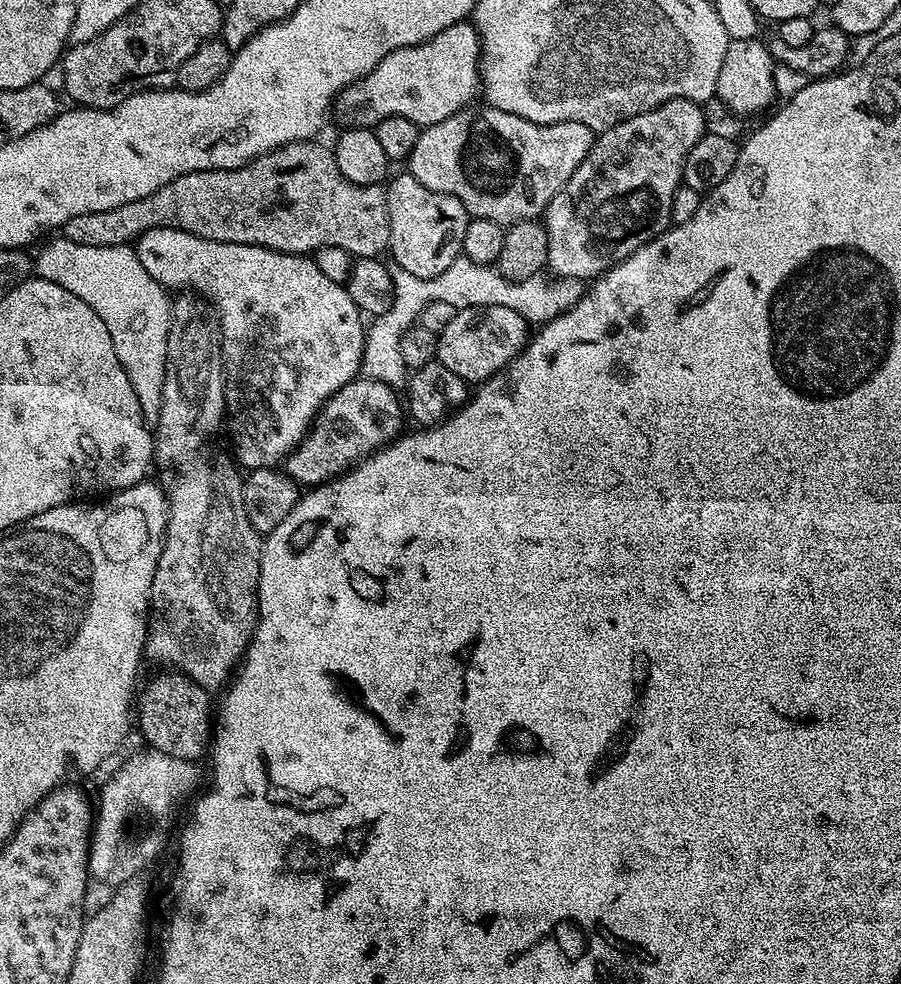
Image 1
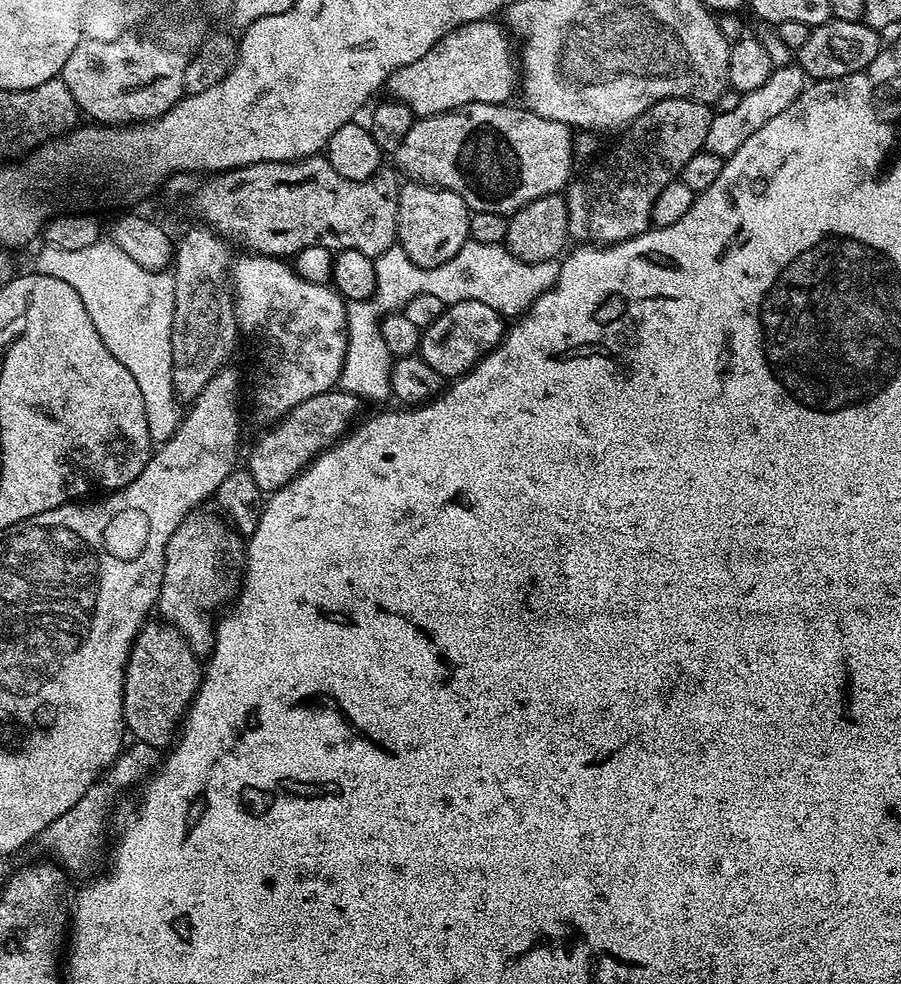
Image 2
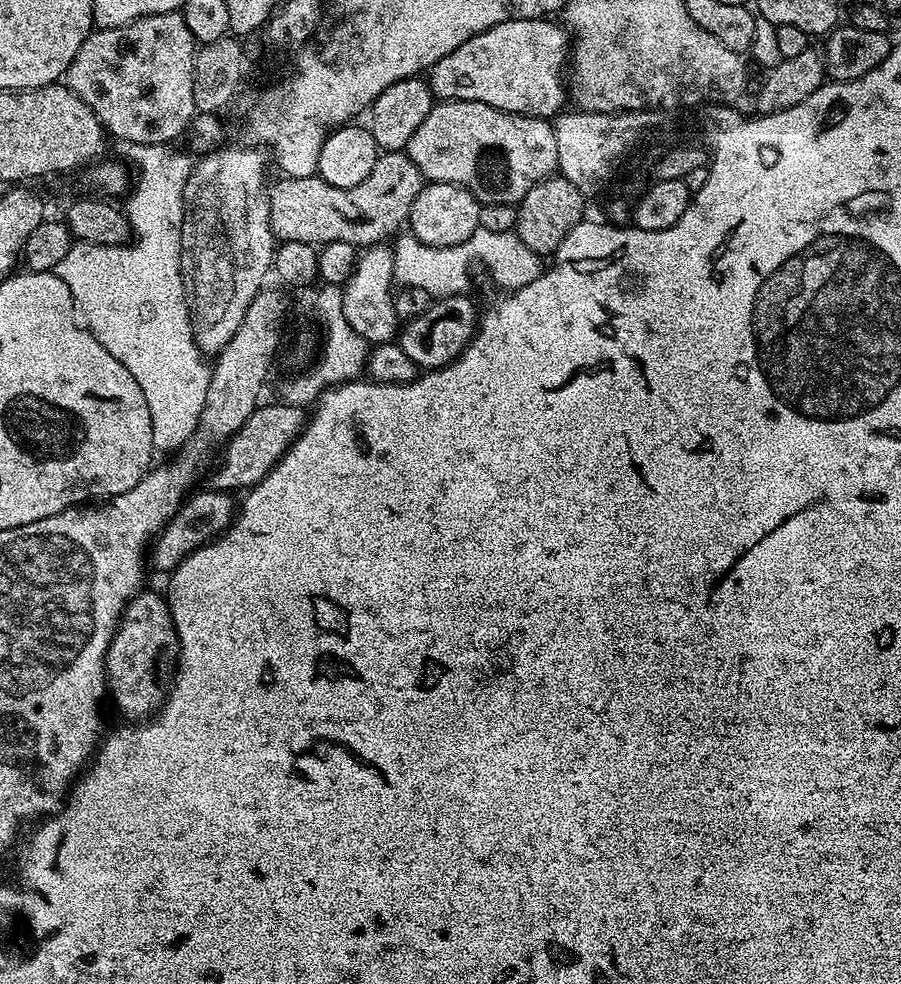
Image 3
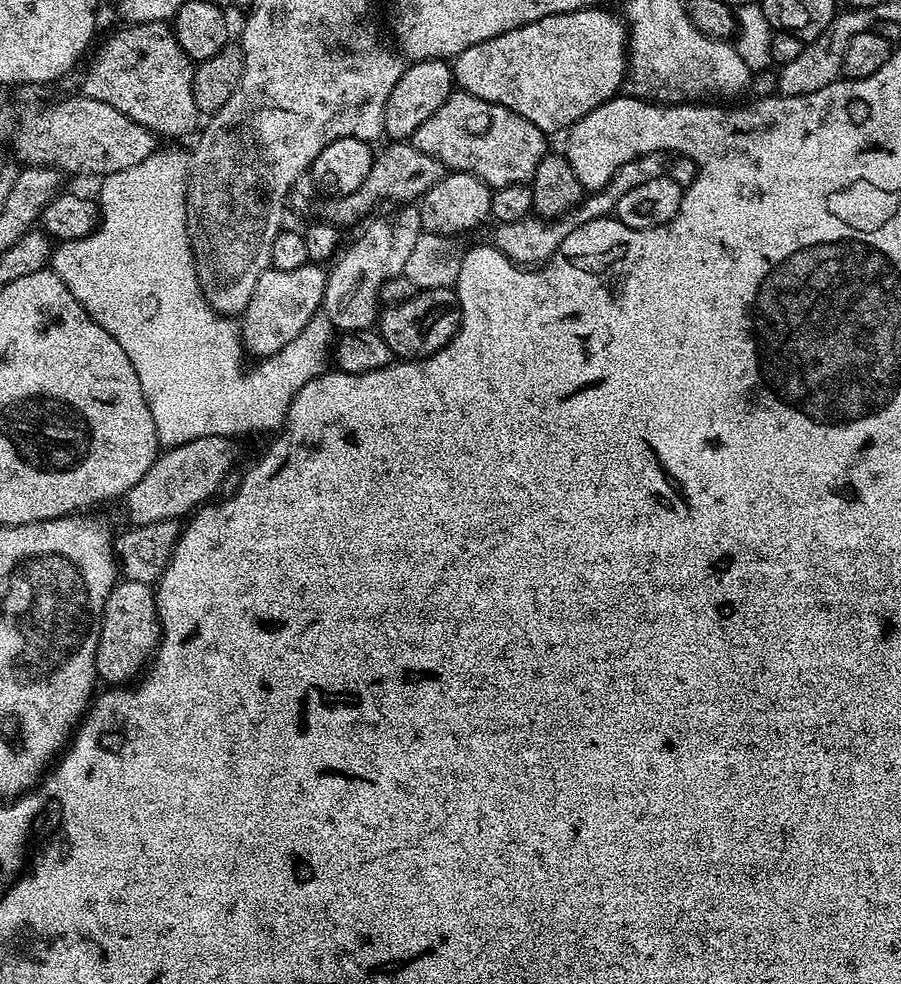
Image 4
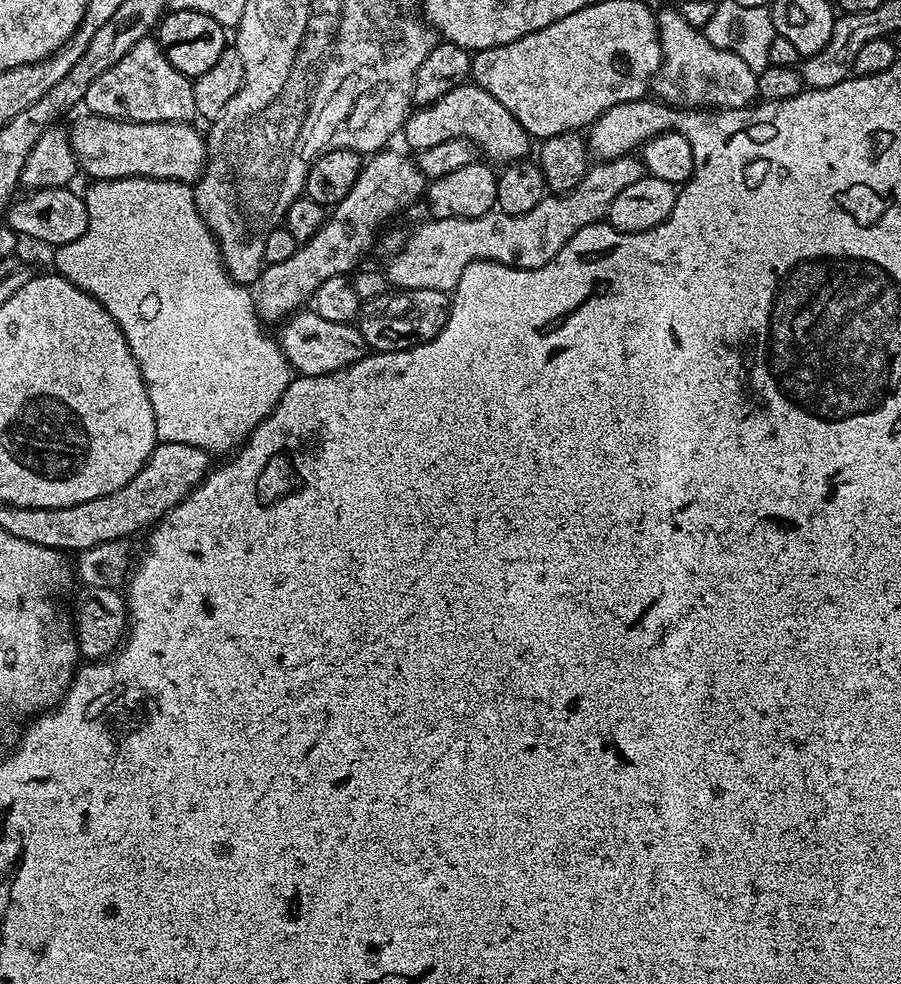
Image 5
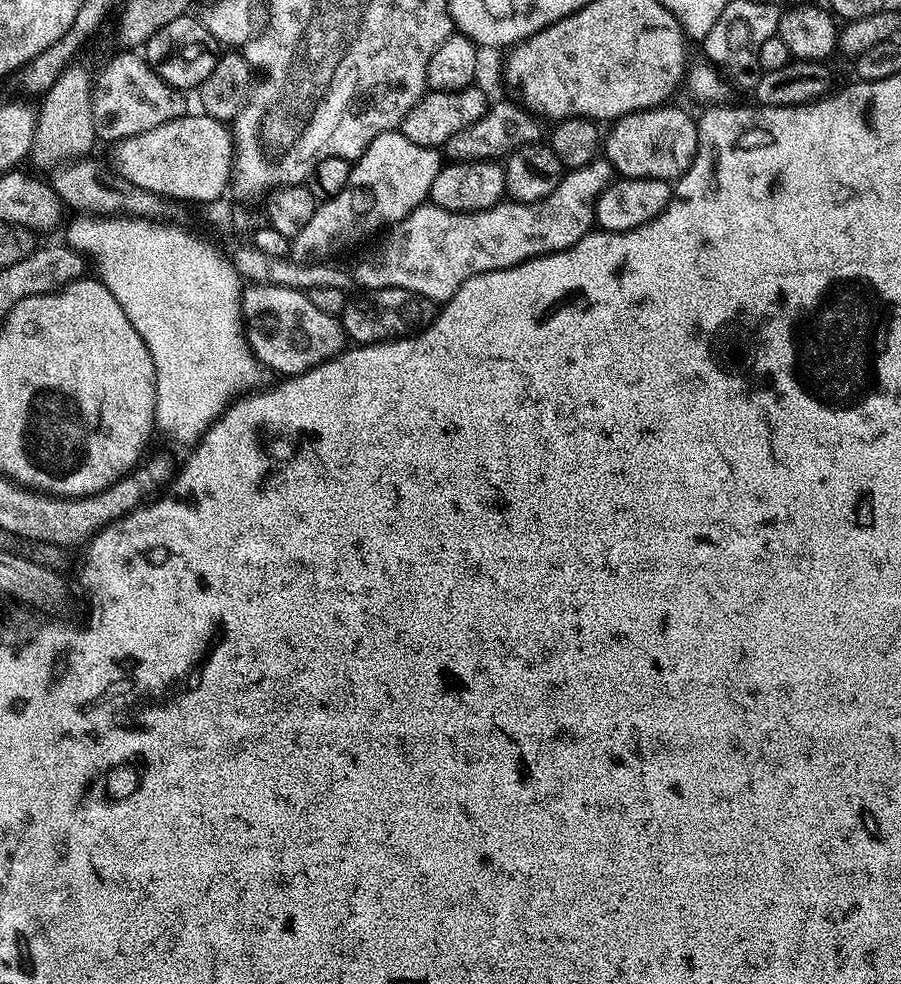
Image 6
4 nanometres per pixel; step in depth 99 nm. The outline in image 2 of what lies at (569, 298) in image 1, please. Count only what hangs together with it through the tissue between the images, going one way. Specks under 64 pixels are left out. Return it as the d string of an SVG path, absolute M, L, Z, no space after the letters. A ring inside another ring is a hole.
M469 239L467 244L442 266L423 268L415 264L399 246L386 249L376 261L376 312L362 312L366 328L372 328L374 340L380 332L381 319L399 313L418 294L434 294L447 306L463 300L486 302L505 318L516 318L528 311L528 307L542 294L556 287L560 273L560 260L547 260L527 264L510 254L504 244L487 244Z

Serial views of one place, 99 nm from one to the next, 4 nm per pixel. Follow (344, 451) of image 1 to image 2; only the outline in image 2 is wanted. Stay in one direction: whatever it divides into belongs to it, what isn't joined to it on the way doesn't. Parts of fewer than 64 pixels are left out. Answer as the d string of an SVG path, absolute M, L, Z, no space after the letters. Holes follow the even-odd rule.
M333 390L314 394L306 402L298 402L292 412L287 412L281 420L276 421L260 436L260 441L252 448L248 456L246 471L254 478L261 493L277 492L282 486L291 484L302 469L316 456L321 456L326 449L337 444L341 438L357 423L361 415L362 401L359 396Z

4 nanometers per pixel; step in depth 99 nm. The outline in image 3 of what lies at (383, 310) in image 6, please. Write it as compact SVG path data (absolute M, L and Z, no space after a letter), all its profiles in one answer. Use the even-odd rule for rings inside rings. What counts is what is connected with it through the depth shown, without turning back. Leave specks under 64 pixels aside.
M471 295L442 296L433 299L432 305L418 318L407 321L398 333L398 343L406 355L415 362L417 369L431 370L453 364L476 336L478 311Z

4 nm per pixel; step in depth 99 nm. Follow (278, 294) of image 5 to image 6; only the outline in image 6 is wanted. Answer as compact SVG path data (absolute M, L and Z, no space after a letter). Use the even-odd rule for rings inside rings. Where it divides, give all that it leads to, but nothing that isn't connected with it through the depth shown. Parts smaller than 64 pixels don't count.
M397 130L383 132L366 146L366 150L355 160L350 170L350 178L346 186L336 196L329 196L323 202L317 203L314 218L306 222L306 227L296 236L291 237L290 252L293 257L313 256L313 261L324 262L329 259L331 252L340 252L359 240L375 234L379 228L387 229L389 226L405 220L415 208L420 207L432 195L434 178L438 178L442 167L442 156L435 148L418 146L410 142L404 133Z

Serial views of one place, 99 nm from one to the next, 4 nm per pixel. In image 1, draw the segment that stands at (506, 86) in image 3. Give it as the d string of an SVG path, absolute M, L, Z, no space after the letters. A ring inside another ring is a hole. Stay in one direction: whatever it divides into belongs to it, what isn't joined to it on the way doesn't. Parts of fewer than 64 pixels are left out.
M461 22L434 34L434 38L423 40L421 44L406 46L386 54L370 74L364 79L349 86L341 92L334 101L335 111L340 111L341 125L349 128L375 129L382 118L410 118L418 126L437 124L450 118L473 103L472 98L477 97L480 88L480 35L471 22Z

